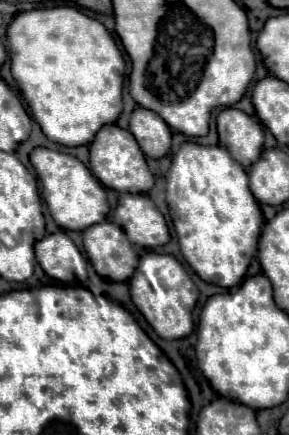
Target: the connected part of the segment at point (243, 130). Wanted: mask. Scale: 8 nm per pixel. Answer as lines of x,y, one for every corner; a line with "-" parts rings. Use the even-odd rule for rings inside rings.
226,107
216,117
220,145
230,151
234,161
242,167
250,167
260,159
264,133
262,125
240,109

